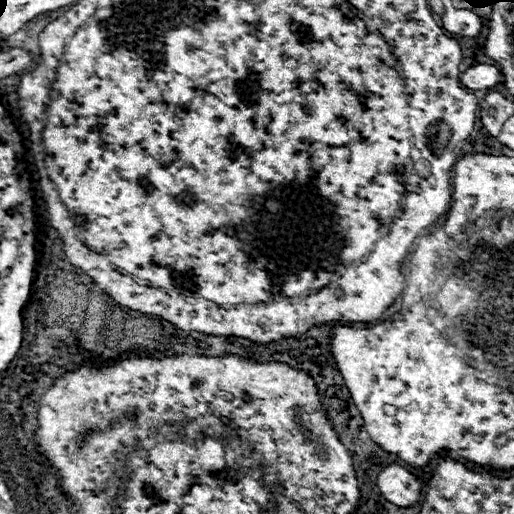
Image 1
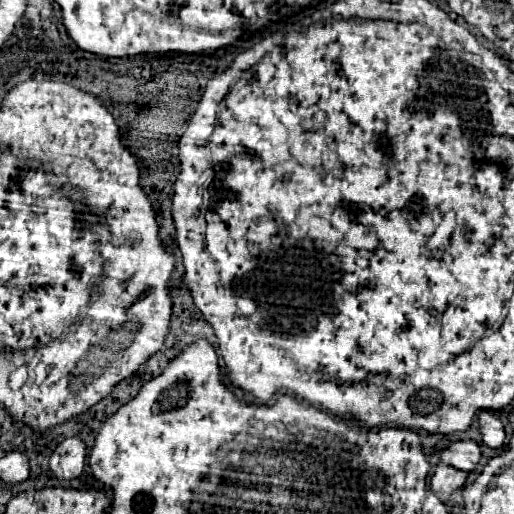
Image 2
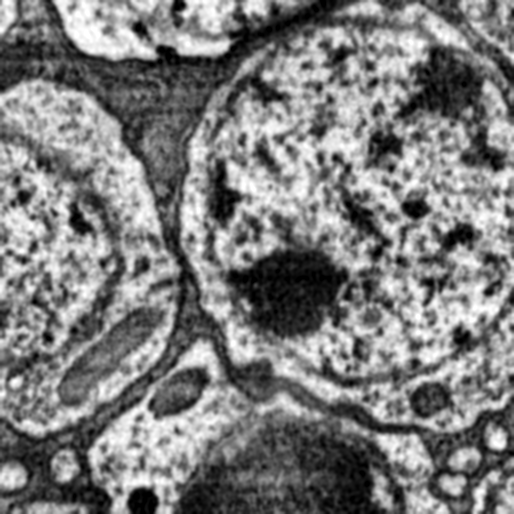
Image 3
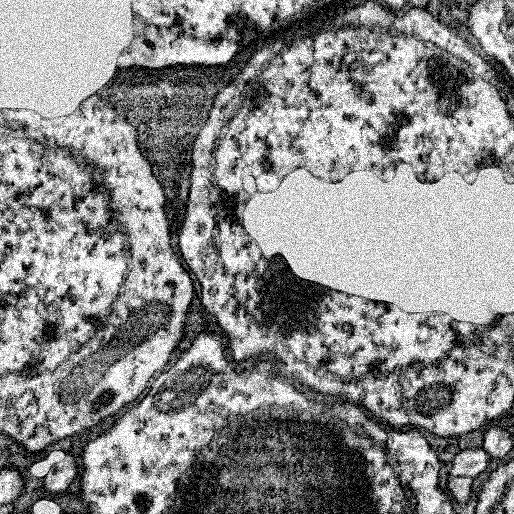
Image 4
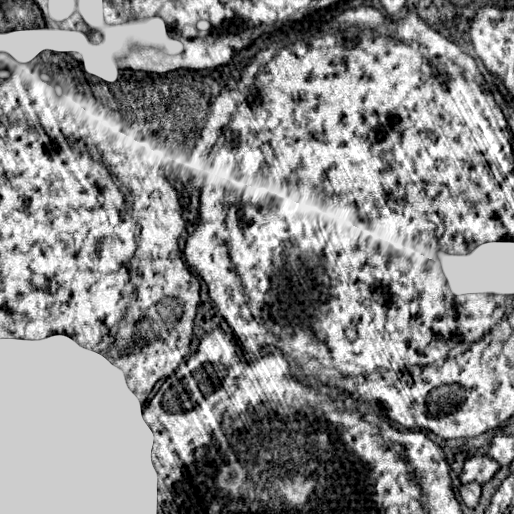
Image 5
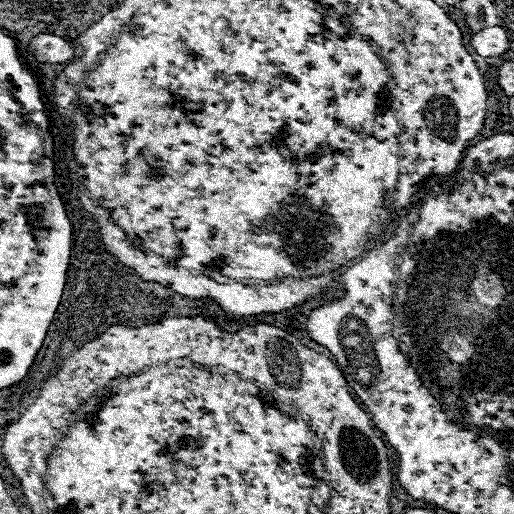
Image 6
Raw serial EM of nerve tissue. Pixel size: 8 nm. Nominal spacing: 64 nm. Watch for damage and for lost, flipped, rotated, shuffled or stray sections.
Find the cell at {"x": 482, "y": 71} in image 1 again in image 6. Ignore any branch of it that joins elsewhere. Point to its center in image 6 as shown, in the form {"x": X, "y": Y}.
{"x": 513, "y": 79}

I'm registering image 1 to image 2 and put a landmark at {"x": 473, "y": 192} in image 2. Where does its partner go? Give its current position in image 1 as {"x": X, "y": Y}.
{"x": 250, "y": 32}

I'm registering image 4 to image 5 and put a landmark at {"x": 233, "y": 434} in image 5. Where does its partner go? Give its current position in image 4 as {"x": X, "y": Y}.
{"x": 227, "y": 432}

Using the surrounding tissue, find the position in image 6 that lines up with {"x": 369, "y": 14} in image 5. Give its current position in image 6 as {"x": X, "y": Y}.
{"x": 58, "y": 77}

